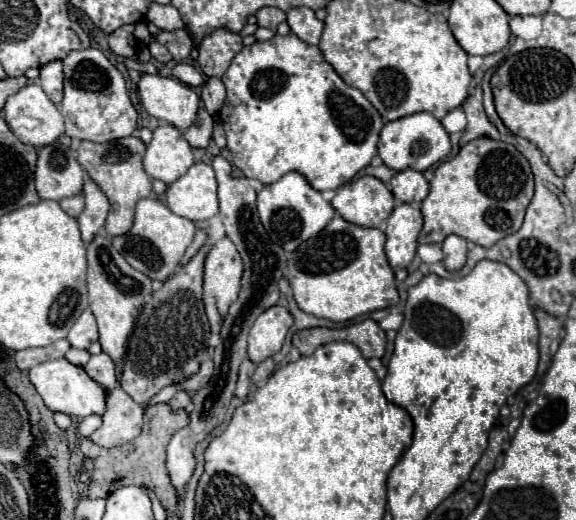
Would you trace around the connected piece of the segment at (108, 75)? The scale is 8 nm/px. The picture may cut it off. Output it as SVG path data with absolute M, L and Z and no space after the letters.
M98 48L74 50L64 60L64 100L60 112L66 120L66 134L78 140L110 142L134 134L138 112L130 102L122 72L110 64Z

